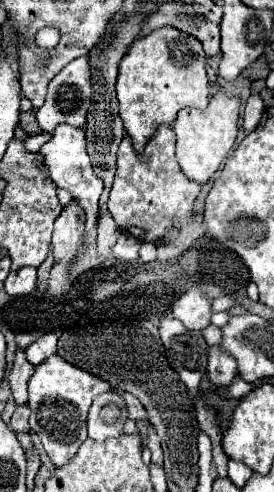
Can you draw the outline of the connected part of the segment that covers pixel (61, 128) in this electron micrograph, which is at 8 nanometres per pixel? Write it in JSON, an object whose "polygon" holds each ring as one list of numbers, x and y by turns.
{"polygon":[[59,123,51,133,51,139,41,145,39,155,43,159,43,169,47,171,49,179,55,181,57,187,67,189,75,199,79,199,79,205,85,209,87,215,85,237,89,237,97,227,97,201,103,191,103,183,93,175,93,167,85,149,85,131,79,127,71,127,67,123]]}

